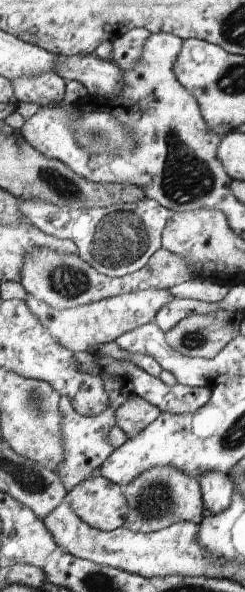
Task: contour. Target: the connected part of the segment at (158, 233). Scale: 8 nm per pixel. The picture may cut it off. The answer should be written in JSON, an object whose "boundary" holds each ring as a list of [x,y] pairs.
{"boundary":[[[151,198],[129,200],[106,208],[72,210],[41,200],[20,199],[27,221],[47,235],[69,240],[77,246],[76,254],[93,269],[110,278],[120,278],[139,271],[162,247],[162,231],[174,211]]]}

